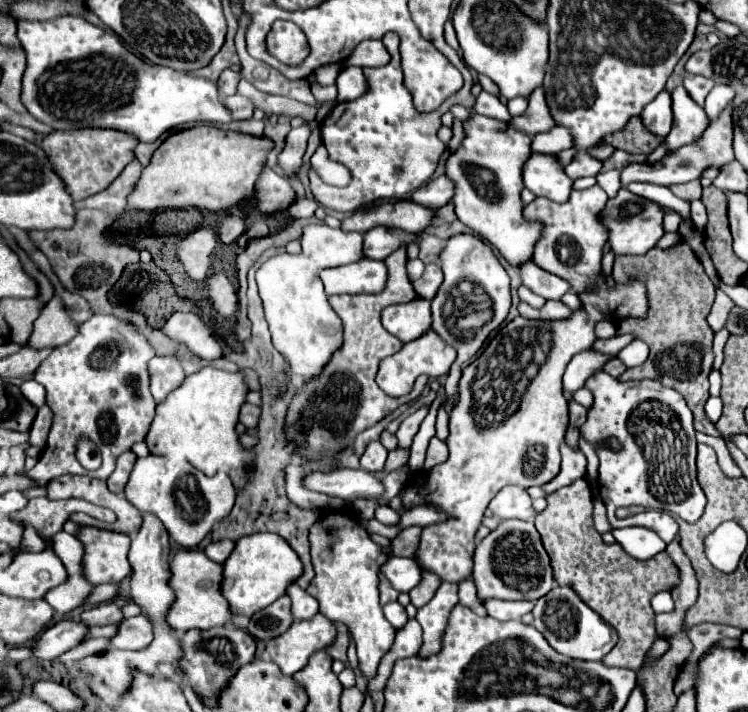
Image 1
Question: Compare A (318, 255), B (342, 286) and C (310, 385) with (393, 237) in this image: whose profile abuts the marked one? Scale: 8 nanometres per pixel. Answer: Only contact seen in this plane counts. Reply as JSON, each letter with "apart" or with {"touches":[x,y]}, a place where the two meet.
{"A":{"touches":[362,246]},"B":{"touches":[372,259]},"C":{"touches":[394,251]}}

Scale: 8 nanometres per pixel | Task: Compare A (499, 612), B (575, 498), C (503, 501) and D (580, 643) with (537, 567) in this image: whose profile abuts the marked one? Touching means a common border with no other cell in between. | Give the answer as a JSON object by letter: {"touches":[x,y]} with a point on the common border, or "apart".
{"A":{"touches":[508,600]},"B":{"touches":[545,551]},"C":{"touches":[517,518]},"D":{"touches":[546,593]}}

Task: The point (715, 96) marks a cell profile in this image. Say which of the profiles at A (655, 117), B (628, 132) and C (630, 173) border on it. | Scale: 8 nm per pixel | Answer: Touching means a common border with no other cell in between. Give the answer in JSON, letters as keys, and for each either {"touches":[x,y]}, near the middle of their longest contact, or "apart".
{"A":"apart","B":"apart","C":{"touches":[720,112]}}

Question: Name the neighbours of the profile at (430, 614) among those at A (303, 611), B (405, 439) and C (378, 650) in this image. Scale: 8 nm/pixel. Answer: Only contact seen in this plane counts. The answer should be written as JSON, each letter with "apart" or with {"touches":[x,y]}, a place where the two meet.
{"A":"apart","B":"apart","C":"apart"}

